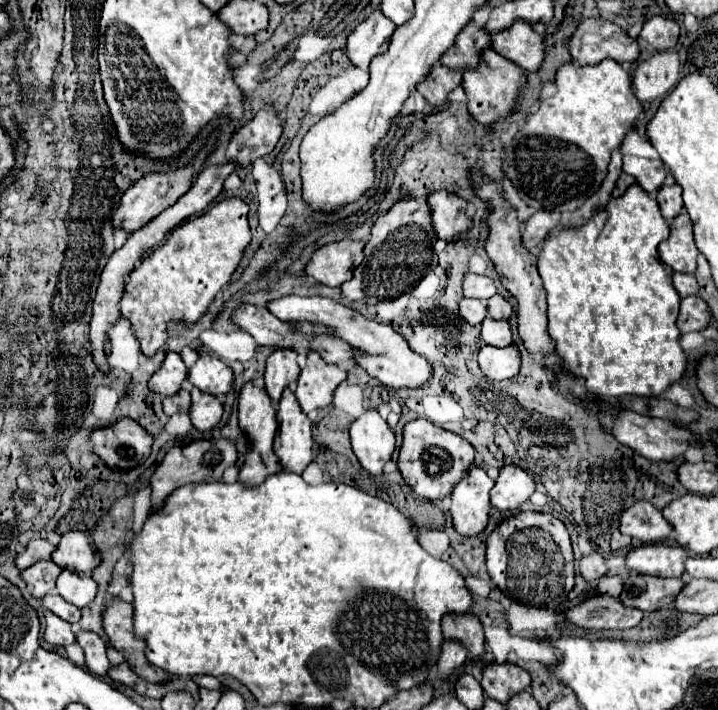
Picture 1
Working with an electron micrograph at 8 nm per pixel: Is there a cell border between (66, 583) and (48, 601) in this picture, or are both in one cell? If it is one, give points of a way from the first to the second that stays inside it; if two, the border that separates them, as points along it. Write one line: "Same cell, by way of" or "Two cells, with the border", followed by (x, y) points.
Two cells, with the border (54, 593), (60, 594), (67, 602), (70, 602), (71, 604), (77, 606), (77, 608), (81, 609)

